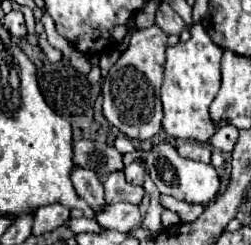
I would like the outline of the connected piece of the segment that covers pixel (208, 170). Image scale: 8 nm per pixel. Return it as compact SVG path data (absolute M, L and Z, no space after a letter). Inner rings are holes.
M159 141L155 143L149 151L147 151L147 171L151 175L151 179L155 181L159 193L163 195L171 195L177 199L183 199L187 203L201 203L207 205L219 191L219 175L215 173L215 169L207 163L199 163L193 159L185 159L175 151L175 145L171 141Z

